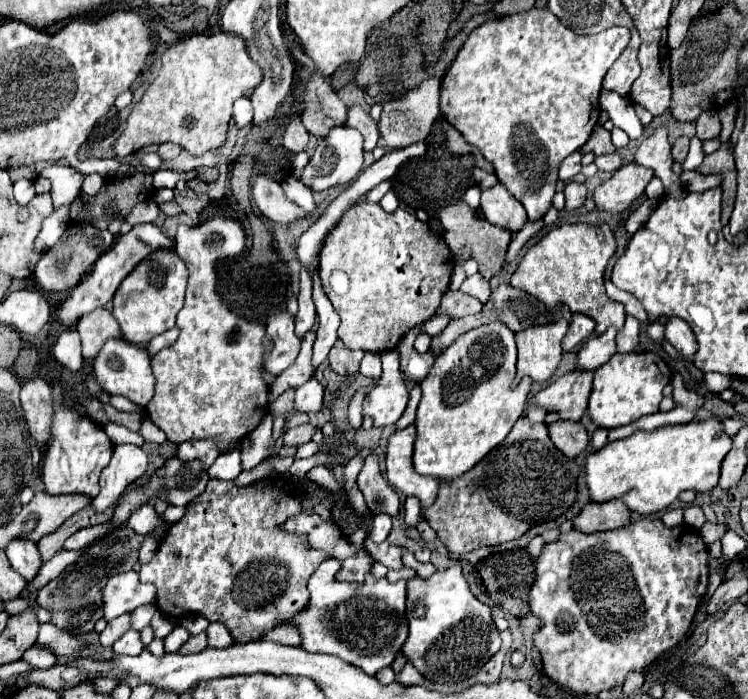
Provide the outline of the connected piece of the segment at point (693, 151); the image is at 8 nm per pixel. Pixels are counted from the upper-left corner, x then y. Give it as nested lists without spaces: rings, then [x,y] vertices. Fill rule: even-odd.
[[[696,136],[690,138],[690,146],[686,160],[682,162],[682,170],[696,170],[702,160],[704,160],[704,152],[702,152],[703,141]]]

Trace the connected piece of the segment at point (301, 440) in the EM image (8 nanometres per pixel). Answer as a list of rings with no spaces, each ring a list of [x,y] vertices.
[[[304,424],[304,426],[296,426],[296,428],[290,428],[284,436],[284,444],[288,446],[300,446],[300,444],[306,444],[312,440],[316,432],[316,426],[312,424]]]

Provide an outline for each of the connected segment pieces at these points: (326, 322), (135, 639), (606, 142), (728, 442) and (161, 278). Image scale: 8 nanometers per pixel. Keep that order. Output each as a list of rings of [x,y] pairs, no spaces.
[[[316,272],[316,278],[314,278],[314,304],[316,304],[316,314],[318,314],[318,336],[316,336],[316,342],[314,342],[312,362],[314,362],[314,366],[320,366],[322,360],[326,360],[334,342],[338,340],[336,330],[338,330],[340,318],[338,318],[336,310],[332,308],[332,304],[328,302],[326,294],[324,294],[318,272]]]
[[[128,630],[114,646],[114,654],[128,654],[128,656],[138,656],[144,650],[144,644],[140,640],[140,634],[136,630]]]
[[[596,126],[592,130],[592,136],[588,138],[588,142],[582,146],[582,152],[594,152],[596,156],[600,154],[612,154],[612,140],[610,140],[610,132],[604,130],[602,126]]]
[[[712,416],[708,420],[692,420],[680,426],[662,426],[652,432],[636,432],[628,438],[616,440],[612,444],[606,444],[602,450],[594,452],[586,460],[586,482],[588,490],[594,502],[608,502],[614,498],[620,498],[628,504],[632,512],[640,514],[654,514],[664,508],[668,508],[680,492],[694,490],[694,492],[710,492],[718,486],[720,480],[720,466],[724,456],[732,448],[732,436],[724,432],[722,420],[718,416]]]
[[[158,250],[150,254],[144,262],[136,266],[136,270],[120,284],[114,296],[114,318],[120,324],[124,340],[146,346],[154,336],[162,334],[164,330],[174,328],[176,314],[184,302],[184,290],[188,282],[188,270],[180,256],[172,250]]]

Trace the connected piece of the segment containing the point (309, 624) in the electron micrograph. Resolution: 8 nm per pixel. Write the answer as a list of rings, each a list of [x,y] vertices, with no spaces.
[[[326,560],[310,576],[310,604],[290,624],[302,632],[302,648],[308,652],[324,652],[342,658],[344,662],[360,668],[364,674],[374,676],[380,668],[390,666],[408,638],[406,620],[406,580],[390,584],[386,578],[368,574],[364,584],[340,582],[336,574],[340,562]]]

